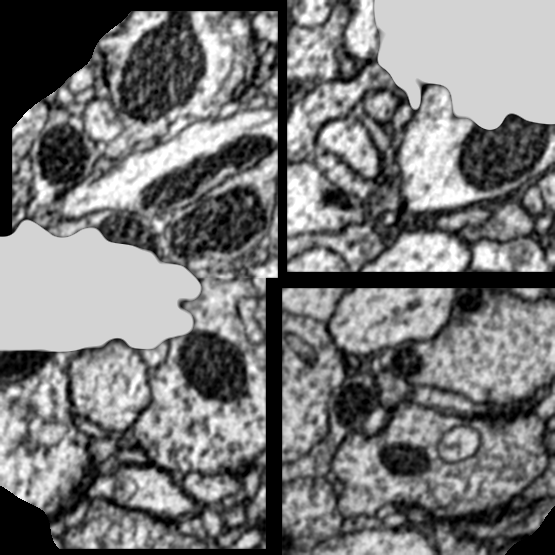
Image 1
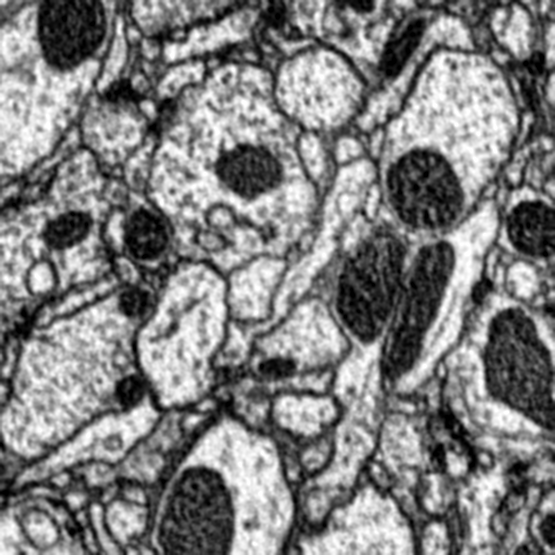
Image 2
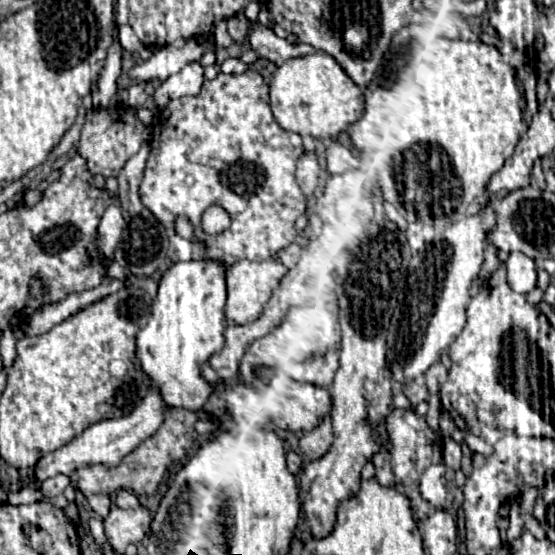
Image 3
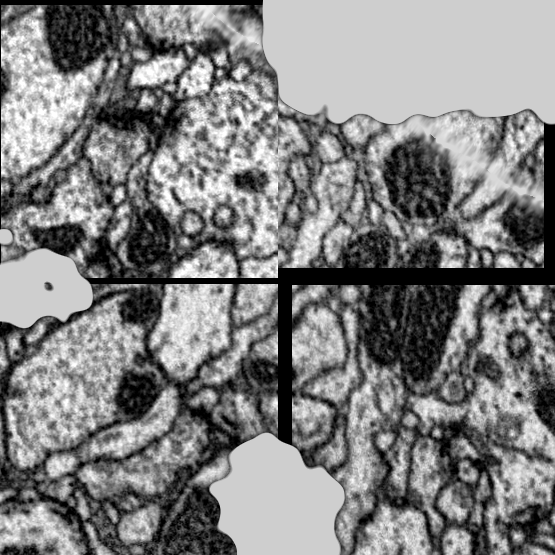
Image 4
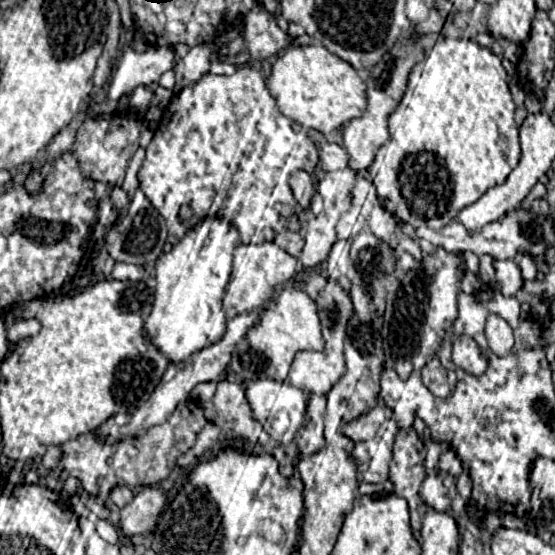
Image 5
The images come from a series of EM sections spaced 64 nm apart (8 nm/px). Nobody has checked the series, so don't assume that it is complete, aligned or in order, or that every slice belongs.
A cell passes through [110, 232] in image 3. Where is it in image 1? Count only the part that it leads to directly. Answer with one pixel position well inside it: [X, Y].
[374, 421]

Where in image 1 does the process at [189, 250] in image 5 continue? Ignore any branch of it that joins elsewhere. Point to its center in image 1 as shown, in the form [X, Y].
[409, 296]

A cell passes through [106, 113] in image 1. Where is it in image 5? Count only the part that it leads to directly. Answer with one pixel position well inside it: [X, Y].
[508, 276]

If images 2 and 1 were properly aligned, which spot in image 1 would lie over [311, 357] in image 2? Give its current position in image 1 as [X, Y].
[314, 190]

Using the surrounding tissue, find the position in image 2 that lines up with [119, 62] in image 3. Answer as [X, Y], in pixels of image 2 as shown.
[122, 55]

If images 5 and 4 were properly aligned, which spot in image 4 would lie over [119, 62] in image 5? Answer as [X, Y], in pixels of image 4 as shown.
[125, 70]

